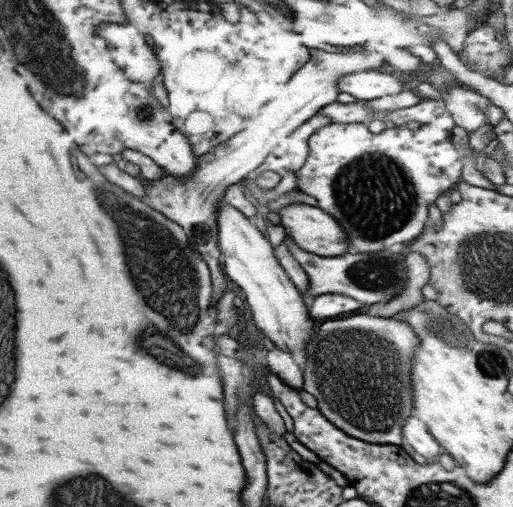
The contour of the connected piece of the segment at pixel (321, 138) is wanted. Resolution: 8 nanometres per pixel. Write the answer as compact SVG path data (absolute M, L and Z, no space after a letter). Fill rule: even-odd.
M448 110L432 123L420 123L414 130L395 126L380 134L370 132L367 123L330 121L309 137L308 157L297 171L297 190L312 195L318 207L336 219L354 253L376 253L394 243L406 244L423 232L432 202L442 193L450 193L461 181L463 155L452 142L454 126Z

